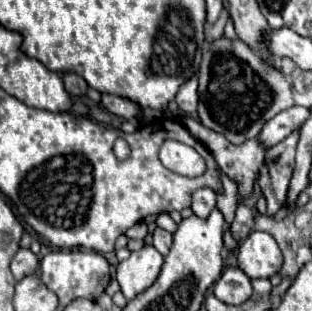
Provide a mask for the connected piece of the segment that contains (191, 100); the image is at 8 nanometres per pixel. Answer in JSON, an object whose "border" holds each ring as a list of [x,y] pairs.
{"border":[[[193,75],[187,83],[183,83],[183,87],[179,89],[179,93],[177,93],[177,97],[175,97],[179,109],[181,109],[185,115],[195,115],[195,113],[197,113],[197,101],[199,101],[197,85],[199,85],[199,77]]]}

